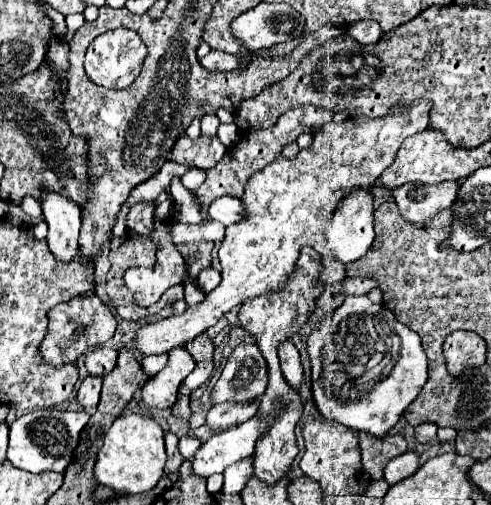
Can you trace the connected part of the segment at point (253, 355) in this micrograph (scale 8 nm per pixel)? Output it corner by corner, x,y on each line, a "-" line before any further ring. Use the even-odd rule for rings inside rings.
257,344
237,346
217,384
211,390
211,404
223,402
251,402
257,400
267,388
267,364
261,356

